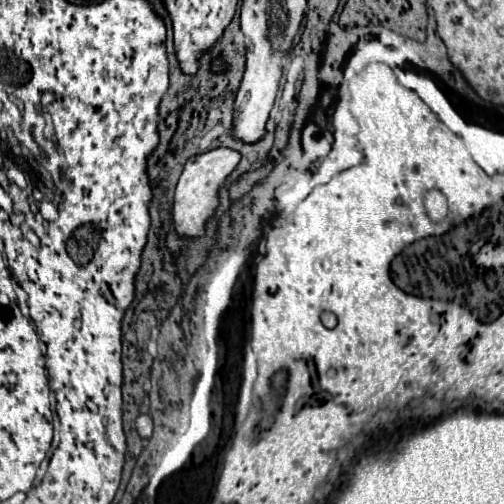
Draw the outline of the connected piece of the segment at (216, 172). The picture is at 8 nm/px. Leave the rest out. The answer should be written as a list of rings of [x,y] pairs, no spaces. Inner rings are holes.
[[[212,149],[208,153],[188,159],[180,175],[174,205],[172,205],[172,219],[174,219],[176,233],[180,237],[202,237],[206,233],[206,221],[214,215],[220,203],[218,191],[224,185],[226,177],[236,169],[238,161],[240,161],[240,153],[232,149]]]

